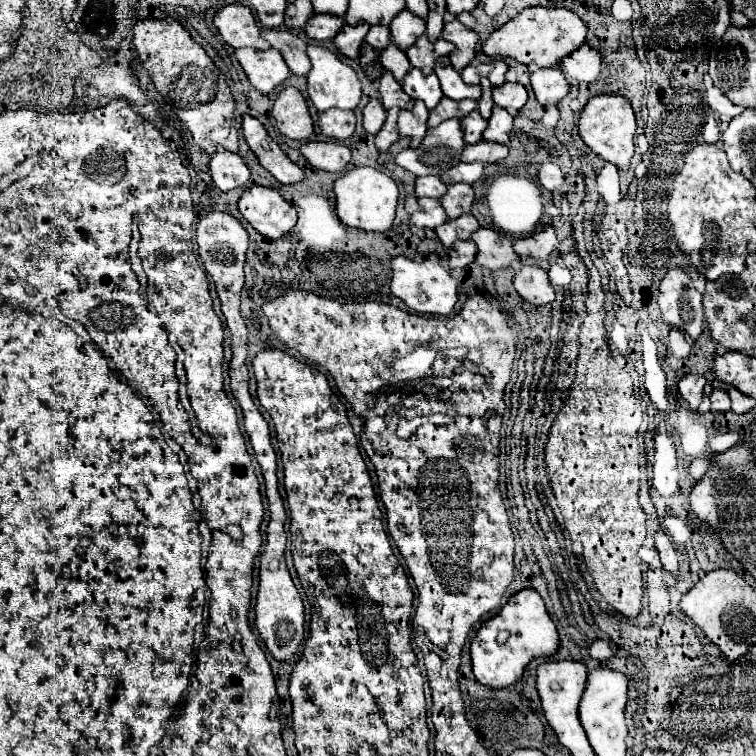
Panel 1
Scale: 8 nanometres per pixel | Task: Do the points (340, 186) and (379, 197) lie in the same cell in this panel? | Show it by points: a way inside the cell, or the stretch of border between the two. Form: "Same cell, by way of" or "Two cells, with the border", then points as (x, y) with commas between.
Same cell, by way of (360, 195)

